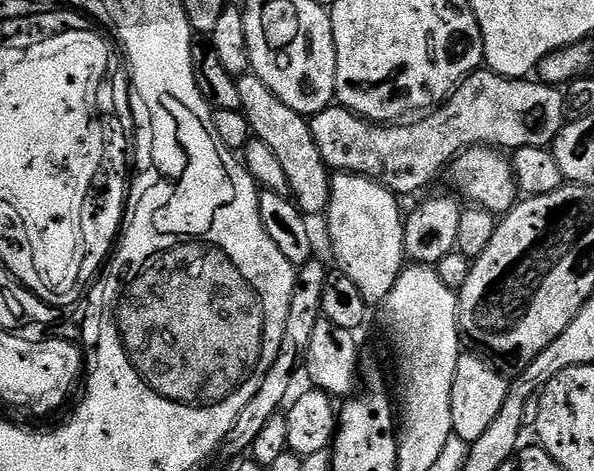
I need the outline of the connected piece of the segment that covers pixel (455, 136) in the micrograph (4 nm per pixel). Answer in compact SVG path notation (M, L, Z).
M480 67L471 73L458 87L455 92L438 106L434 111L428 112L424 121L415 121L412 125L408 123L376 123L373 121L366 121L365 118L357 116L355 113L342 107L332 107L330 109L323 109L319 113L314 114L310 118L311 130L313 131L313 139L317 143L317 147L321 151L321 159L327 164L328 170L335 173L356 173L362 177L373 179L377 183L381 183L385 188L391 190L396 195L404 195L403 193L419 193L426 187L430 181L435 181L439 176L444 176L445 170L450 166L451 162L455 160L459 154L467 149L476 147L490 147L500 151L514 151L521 147L541 147L542 149L554 146L555 138L563 129L563 126L569 121L569 106L562 88L546 84L538 79L520 79L518 77L503 77L493 70Z

